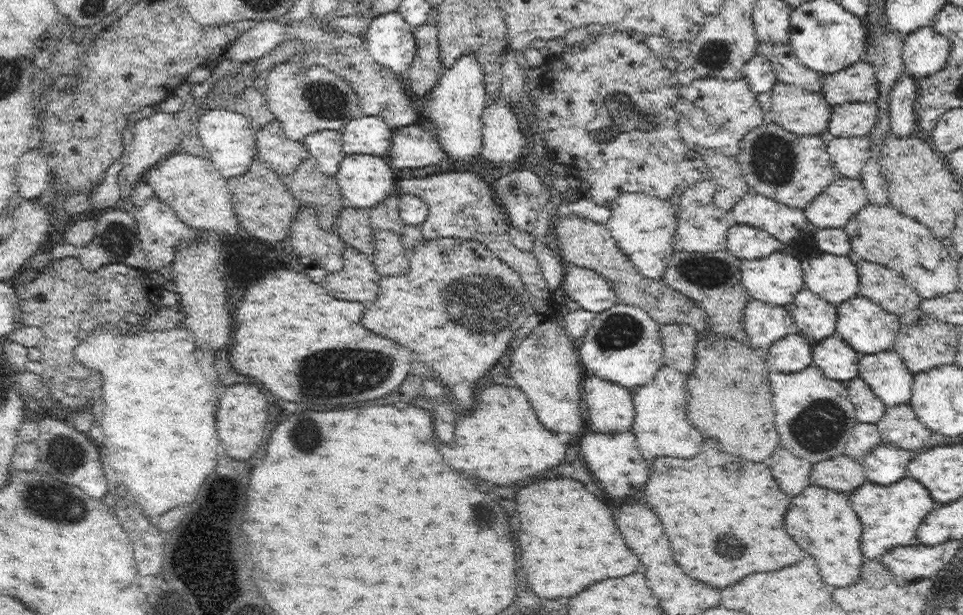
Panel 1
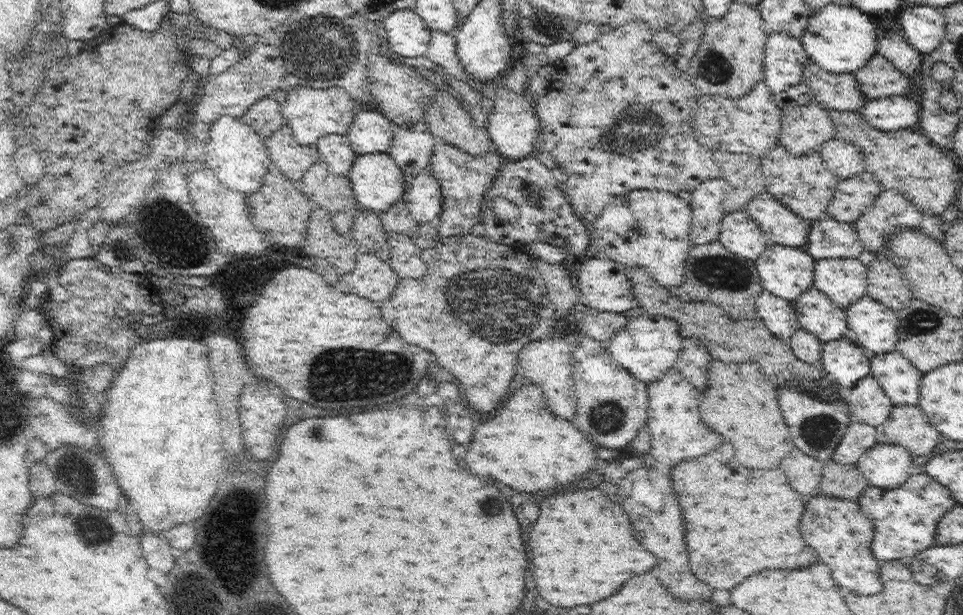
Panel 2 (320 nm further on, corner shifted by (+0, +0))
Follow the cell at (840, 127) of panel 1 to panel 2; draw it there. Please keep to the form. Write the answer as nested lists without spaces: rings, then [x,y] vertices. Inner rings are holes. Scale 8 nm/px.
[[[892,95],[878,99],[868,99],[856,112],[862,113],[864,119],[873,127],[883,131],[894,131],[900,128],[908,128],[910,126],[918,126],[920,123],[919,117],[920,105],[913,99],[906,96]]]

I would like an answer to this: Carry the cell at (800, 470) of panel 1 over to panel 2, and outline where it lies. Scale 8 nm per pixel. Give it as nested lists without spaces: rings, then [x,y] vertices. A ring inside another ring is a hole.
[[[792,450],[782,460],[782,470],[788,478],[788,484],[800,492],[802,496],[816,496],[820,494],[820,480],[822,480],[823,463],[816,458],[806,456],[800,450]]]

